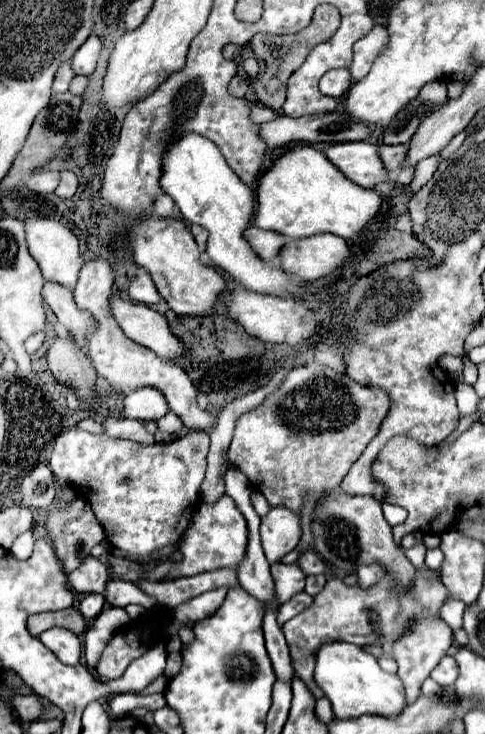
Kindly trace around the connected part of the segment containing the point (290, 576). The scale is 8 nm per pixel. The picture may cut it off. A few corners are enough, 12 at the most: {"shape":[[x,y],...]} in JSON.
{"shape":[[273,563],[277,601],[303,591],[305,575],[297,563]]}

